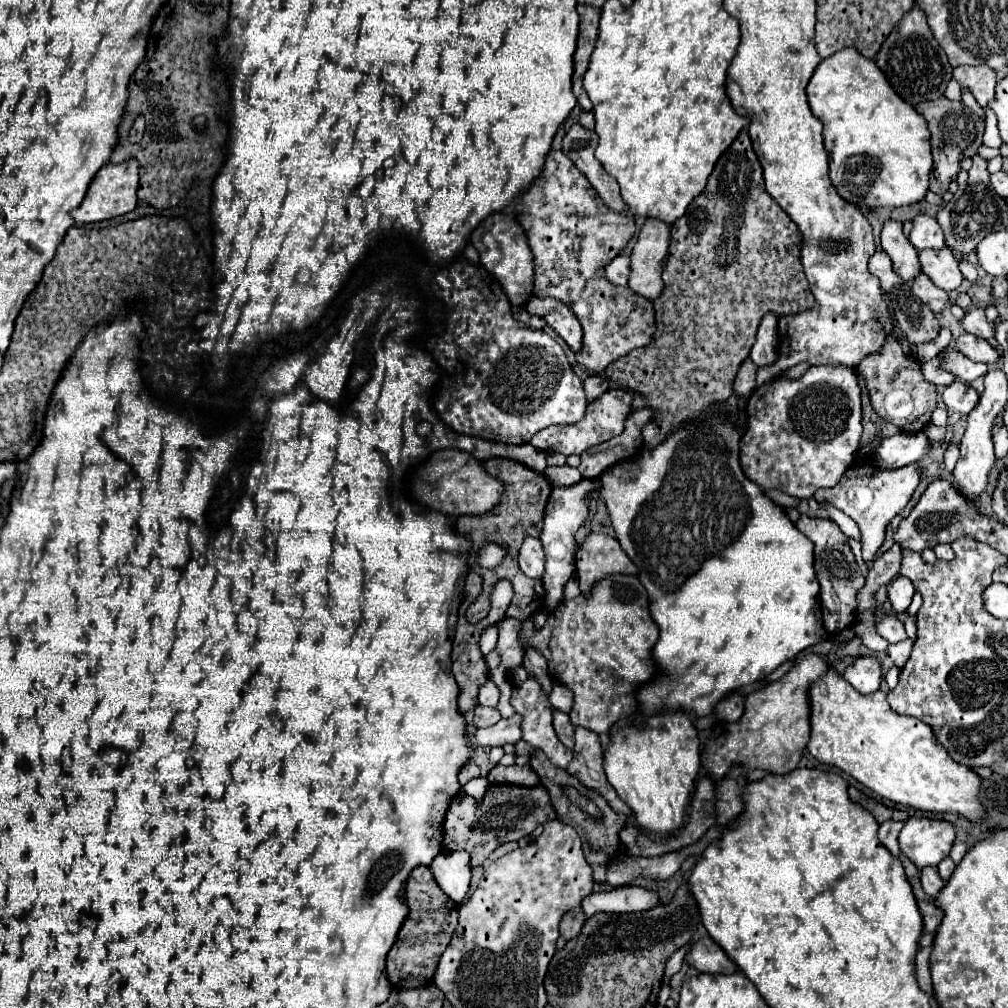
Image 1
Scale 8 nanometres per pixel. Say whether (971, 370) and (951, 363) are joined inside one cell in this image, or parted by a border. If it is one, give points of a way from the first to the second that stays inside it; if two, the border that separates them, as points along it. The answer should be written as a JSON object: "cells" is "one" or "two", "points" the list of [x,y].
{"cells":"one","points":[[967,375]]}

